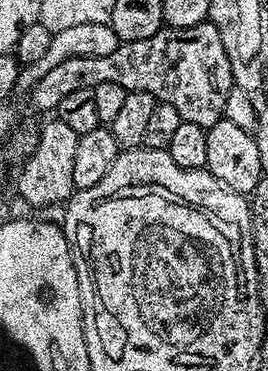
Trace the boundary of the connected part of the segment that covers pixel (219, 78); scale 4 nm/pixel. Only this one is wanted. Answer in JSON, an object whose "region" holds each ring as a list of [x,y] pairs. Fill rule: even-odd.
{"region":[[[205,22],[185,28],[162,27],[154,38],[120,43],[118,50],[101,56],[66,58],[30,89],[32,104],[44,114],[55,113],[58,102],[74,90],[92,90],[102,82],[115,82],[127,92],[145,92],[161,104],[174,106],[181,120],[210,129],[224,119],[226,94],[234,87],[232,67],[222,46],[218,26]]]}

